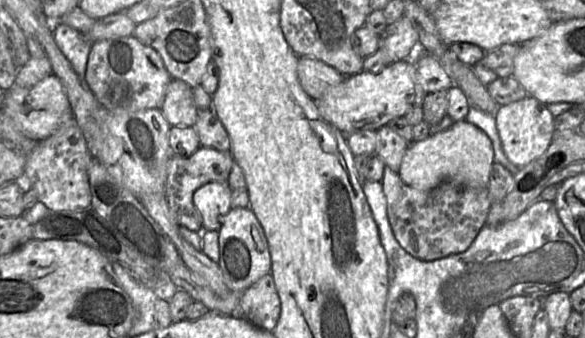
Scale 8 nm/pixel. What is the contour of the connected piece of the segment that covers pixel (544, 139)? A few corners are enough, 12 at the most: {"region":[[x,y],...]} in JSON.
{"region":[[533,96],[499,105],[504,152],[520,168],[553,139],[555,117]]}

